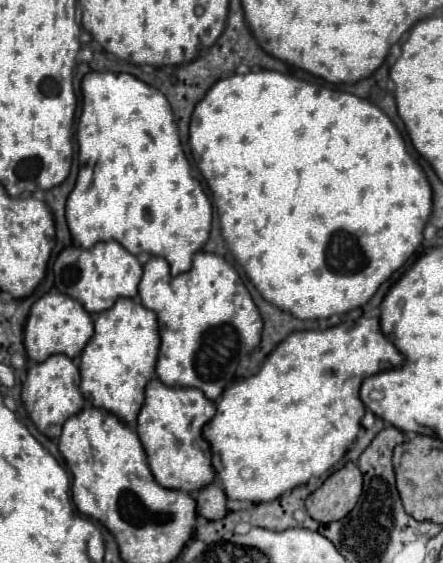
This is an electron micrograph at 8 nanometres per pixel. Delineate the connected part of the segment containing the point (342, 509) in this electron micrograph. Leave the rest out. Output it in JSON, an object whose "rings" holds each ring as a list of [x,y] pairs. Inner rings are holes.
{"rings":[[[347,462],[333,472],[313,494],[309,494],[305,508],[317,522],[335,522],[345,518],[361,496],[363,478],[357,464]]]}

